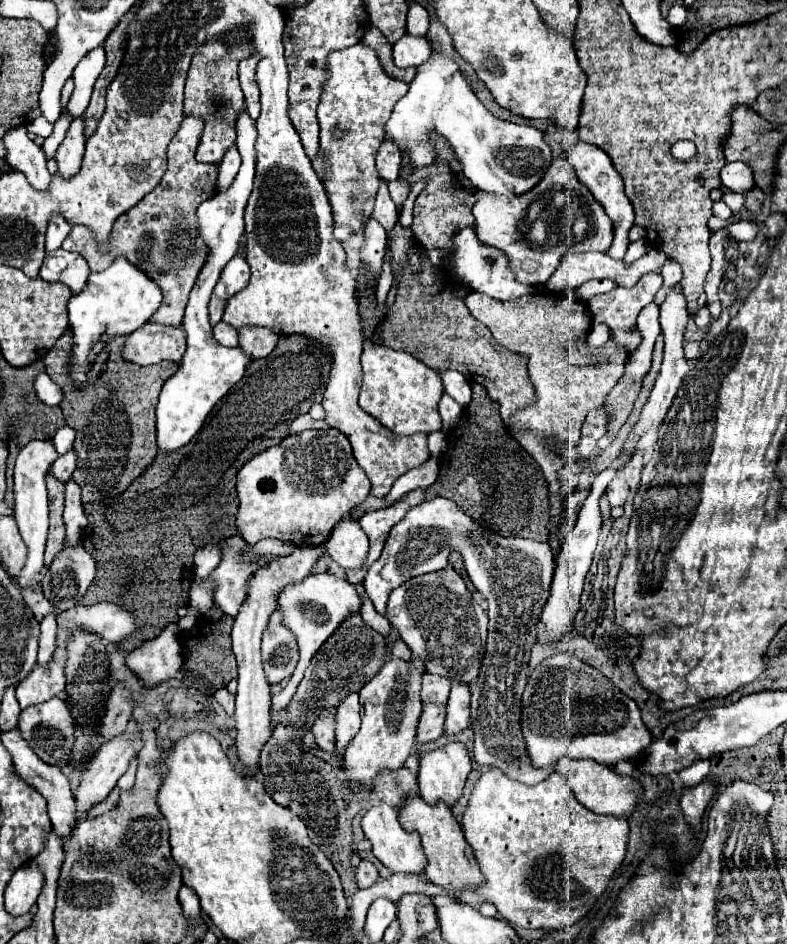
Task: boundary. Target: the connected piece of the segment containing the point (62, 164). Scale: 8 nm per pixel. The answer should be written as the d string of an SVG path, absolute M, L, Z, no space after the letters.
M78 116L72 120L66 138L62 140L62 144L56 150L54 160L58 162L58 172L62 176L72 176L80 170L82 158L84 158L84 144L86 144L86 136L84 136L84 118Z

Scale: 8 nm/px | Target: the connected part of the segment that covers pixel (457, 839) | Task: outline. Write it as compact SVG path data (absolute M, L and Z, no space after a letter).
M410 794L404 798L402 806L398 808L398 822L404 830L414 830L420 834L422 850L428 860L424 874L430 882L440 884L450 890L462 890L462 888L474 888L482 884L482 874L478 870L476 860L472 858L470 844L464 838L464 832L456 818L452 816L450 808L444 802L428 804L420 794Z

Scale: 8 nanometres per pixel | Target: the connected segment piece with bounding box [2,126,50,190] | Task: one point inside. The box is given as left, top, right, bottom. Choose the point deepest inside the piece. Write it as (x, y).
(22, 154)

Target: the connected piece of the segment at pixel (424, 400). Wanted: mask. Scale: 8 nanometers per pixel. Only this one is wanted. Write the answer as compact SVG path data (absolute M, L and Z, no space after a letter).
M364 344L362 352L362 392L360 392L360 406L370 416L380 420L386 428L396 434L416 434L416 432L436 432L440 430L440 414L436 410L438 400L444 392L440 376L428 368L424 362L416 360L408 352L398 352L386 346L372 346Z

